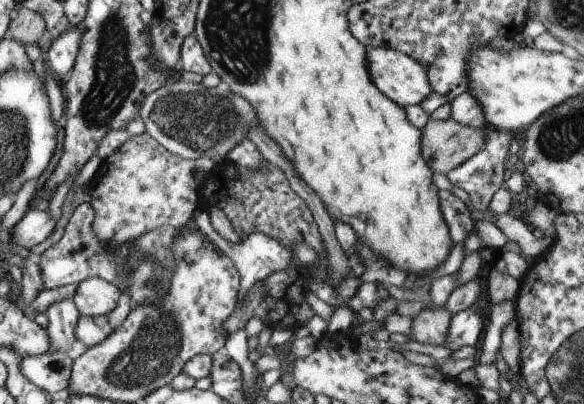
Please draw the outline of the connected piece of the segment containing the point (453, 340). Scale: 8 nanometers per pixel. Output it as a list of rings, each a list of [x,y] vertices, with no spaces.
[[[470,308],[450,317],[446,340],[442,346],[451,351],[461,347],[475,347],[483,324],[479,315]]]

